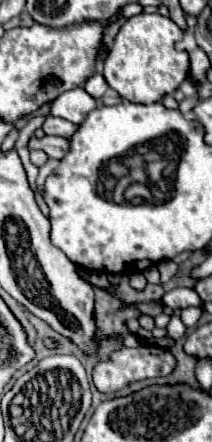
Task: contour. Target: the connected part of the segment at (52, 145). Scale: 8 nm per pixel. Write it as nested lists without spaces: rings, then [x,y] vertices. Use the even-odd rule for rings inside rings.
[[[46,135],[44,139],[34,137],[30,141],[30,149],[42,149],[42,151],[48,153],[48,157],[54,157],[54,159],[62,159],[66,155],[68,147],[70,147],[70,143],[62,137],[48,137]]]

